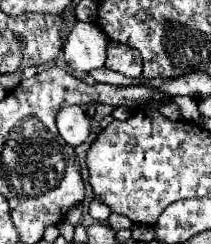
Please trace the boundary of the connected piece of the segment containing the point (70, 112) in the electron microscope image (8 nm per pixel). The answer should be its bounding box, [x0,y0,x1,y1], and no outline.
[57,106,91,148]

